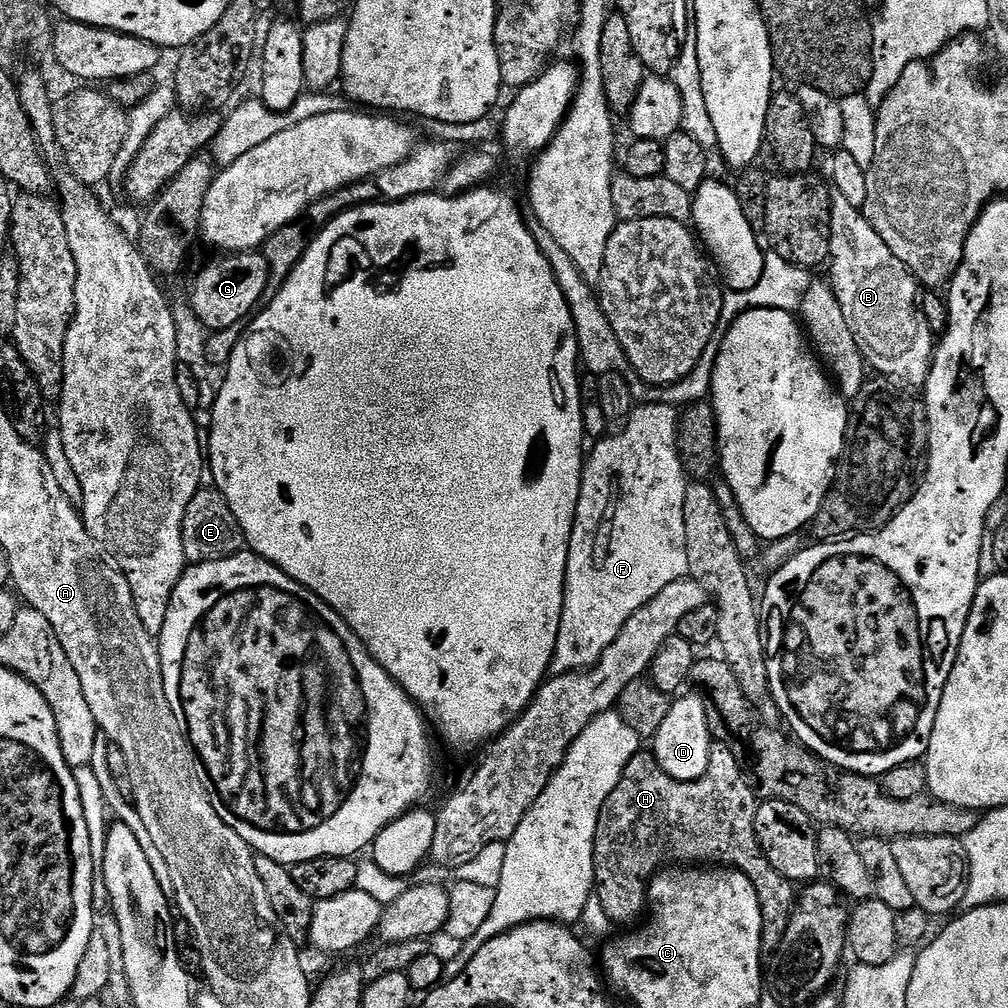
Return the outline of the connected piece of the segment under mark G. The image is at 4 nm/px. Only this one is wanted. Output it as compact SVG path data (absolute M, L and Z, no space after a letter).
M229 251L218 256L197 274L196 281L190 287L192 306L198 318L213 333L247 321L265 299L264 291L270 288L271 278L271 266L263 251Z

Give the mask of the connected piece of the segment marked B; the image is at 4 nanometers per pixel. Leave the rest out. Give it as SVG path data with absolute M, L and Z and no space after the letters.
M833 195L832 217L832 277L830 283L836 291L838 306L842 306L842 314L846 318L846 326L854 334L854 342L858 342L861 354L865 361L877 368L879 375L891 378L893 381L905 380L908 384L923 386L928 380L928 371L932 368L932 353L934 351L934 336L932 328L928 325L928 316L920 309L916 301L916 288L918 281L912 272L900 259L886 246L884 239L874 230L861 209L855 208L840 195Z

